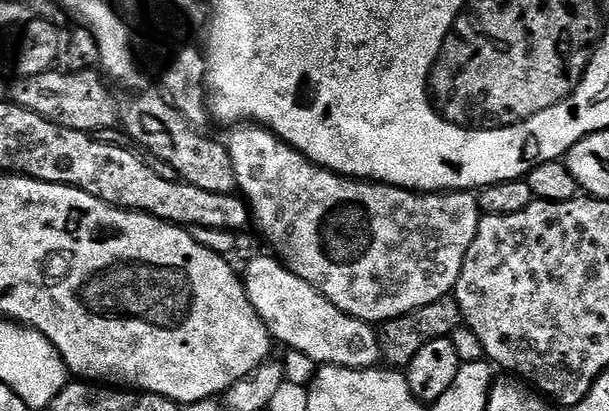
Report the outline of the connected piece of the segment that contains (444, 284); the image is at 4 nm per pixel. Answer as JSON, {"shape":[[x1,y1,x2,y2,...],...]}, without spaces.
{"shape":[[240,126,235,132,234,142,240,146,241,152,240,156,236,156,236,187,250,209,251,219,268,235,273,248,271,251,275,253,280,263,294,274,298,274,298,278,310,282,310,286,314,286,314,290,318,290,330,302,334,302,338,310,359,320,383,322,398,318,402,314,410,314,410,310,418,310,418,306,430,306,430,302,438,302,455,289,462,274,462,262,466,258,466,250,470,250,470,242,474,242,482,219,479,199,471,191,421,194,406,188,396,188,393,184,354,180,351,176,340,176,336,172,331,172,329,168,322,168,313,160,306,159,297,148,292,148,286,141,279,140,273,132,263,126]]}

